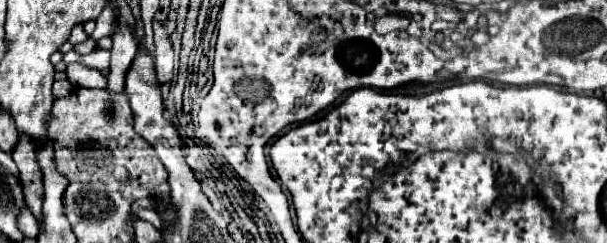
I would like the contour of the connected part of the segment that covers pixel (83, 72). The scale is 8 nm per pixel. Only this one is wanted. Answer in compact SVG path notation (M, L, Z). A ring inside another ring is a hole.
M79 62L69 64L65 74L73 86L107 86L107 78L99 70L79 64Z

